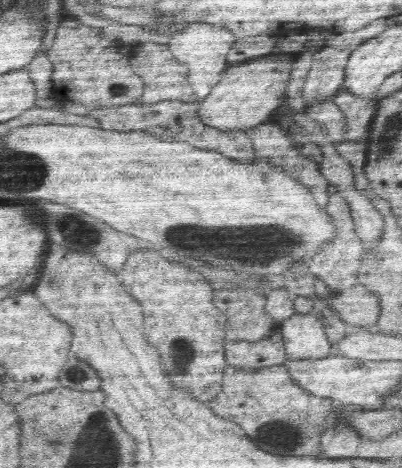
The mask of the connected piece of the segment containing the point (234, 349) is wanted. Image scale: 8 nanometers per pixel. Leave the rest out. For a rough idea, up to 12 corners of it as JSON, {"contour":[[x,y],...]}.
{"contour":[[280,328],[225,341],[226,363],[261,370],[288,359]]}

